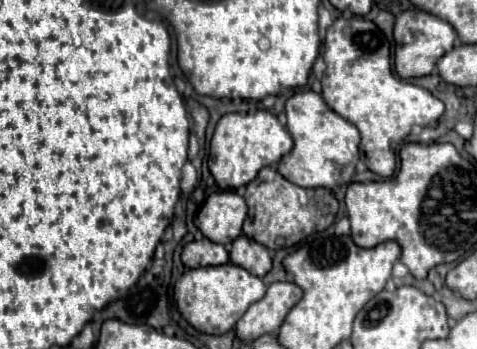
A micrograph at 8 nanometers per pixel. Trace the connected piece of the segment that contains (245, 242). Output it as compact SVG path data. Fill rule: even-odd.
M239 236L233 242L229 260L241 268L247 268L247 272L251 272L259 278L271 270L271 256L269 256L267 248L247 236Z

